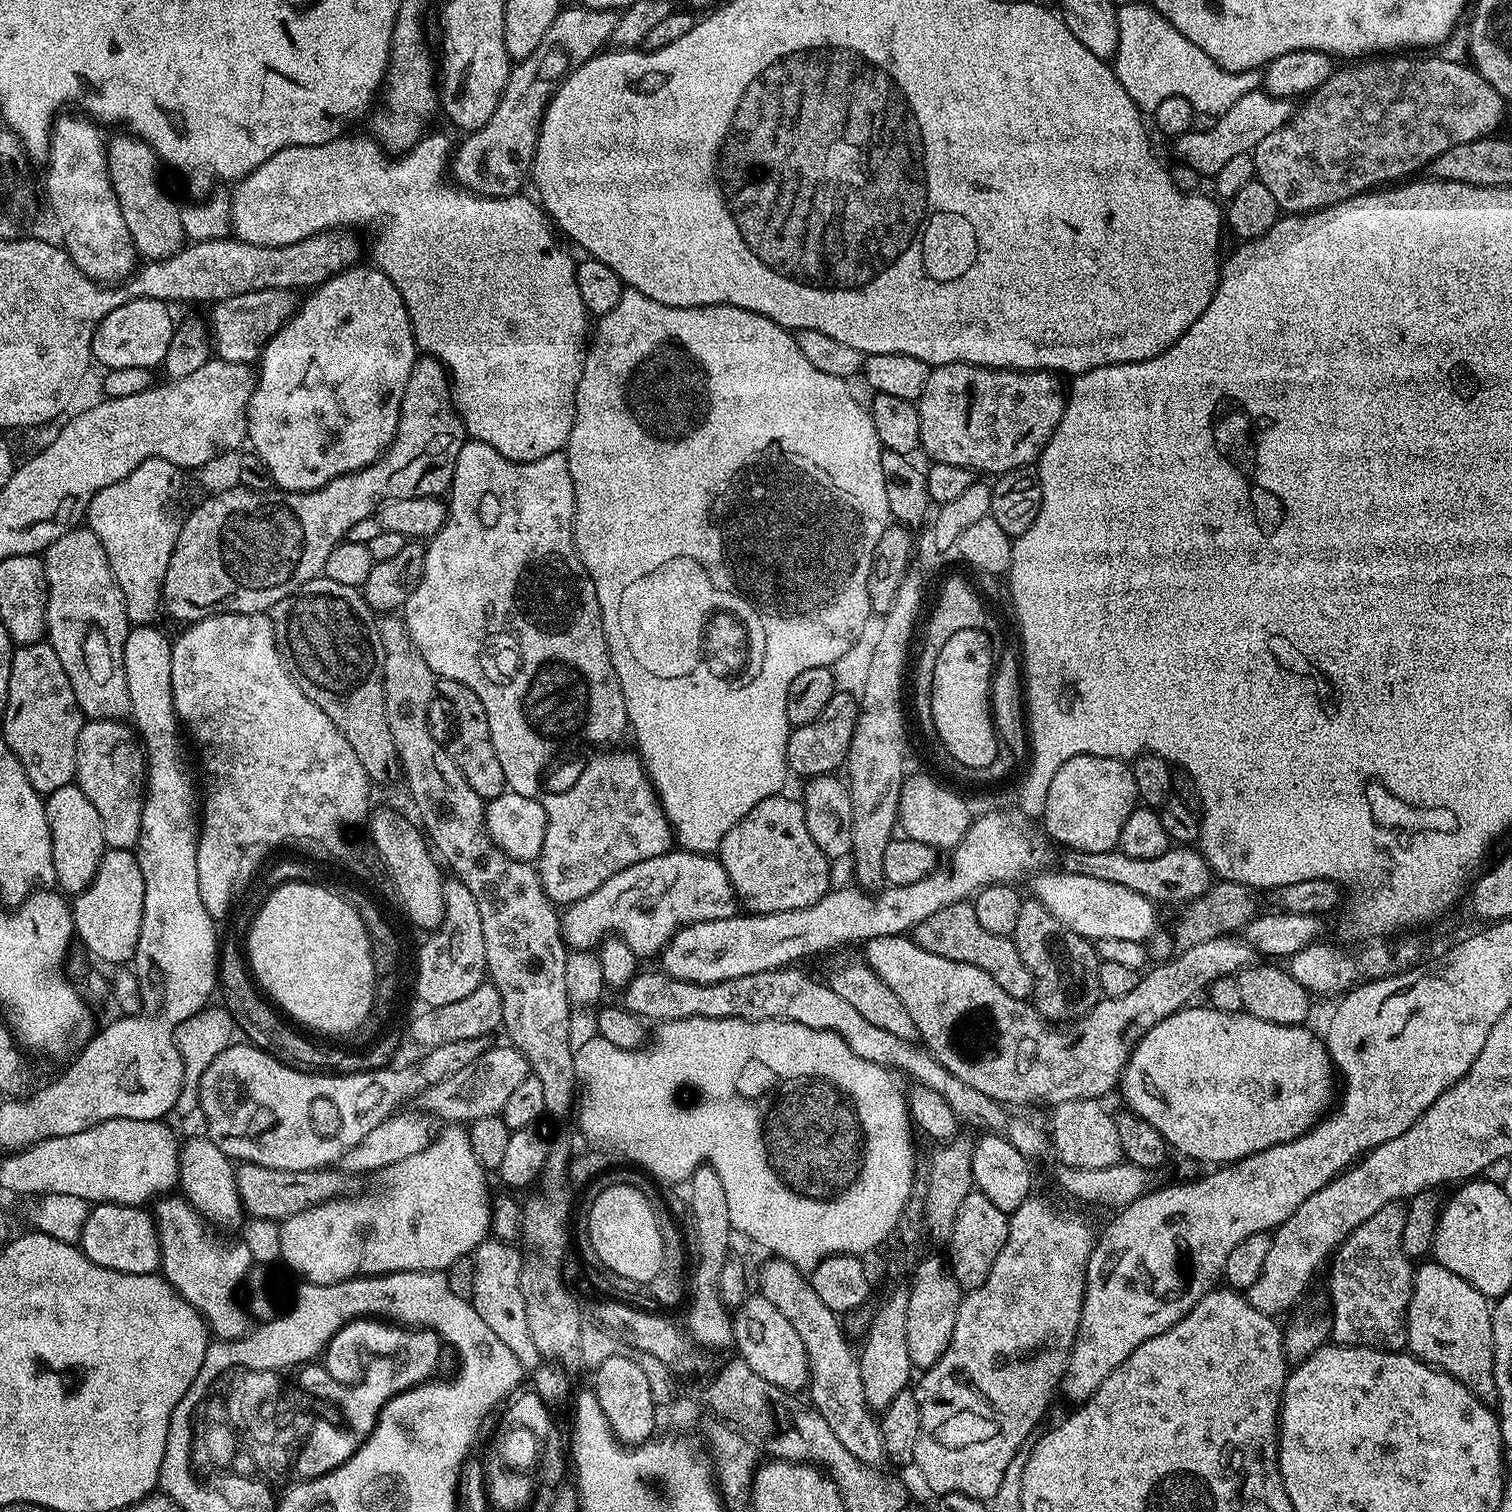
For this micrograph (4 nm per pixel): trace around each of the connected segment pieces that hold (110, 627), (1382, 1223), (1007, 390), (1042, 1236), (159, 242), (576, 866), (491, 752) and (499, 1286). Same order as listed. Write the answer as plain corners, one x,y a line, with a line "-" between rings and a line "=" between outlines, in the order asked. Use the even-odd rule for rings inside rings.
77,526
45,548
42,559
48,583
46,640
58,654
70,686
74,686
80,711
90,720
124,720
131,710
123,666
123,646
130,621
102,542
87,526
=
1397,1202
1382,1206
1374,1218
1347,1236
1331,1257
1328,1292
1332,1295
1330,1336
1335,1343
1399,1352
1408,1346
1408,1303
1412,1297
1414,1264
1401,1254
1407,1207
=
973,364
933,367
928,374
926,390
922,390
918,401
920,448
929,456
929,461
970,468
976,474
1003,474
1035,465
1058,422
1062,422
1066,403
1066,384
1063,382
1055,372
1018,372
1003,368
979,368
=
1032,1194
1028,1200
1022,1202
1008,1218
1008,1233
1006,1242
982,1286
971,1289
961,1299
958,1306
958,1318
954,1326
954,1334
950,1338
950,1346
946,1346
946,1354
938,1358
938,1362
923,1373
920,1385
914,1388
918,1398
918,1406
922,1414
922,1430
918,1430
918,1446
914,1446
914,1468
920,1471
922,1479
928,1483
928,1488
935,1494
945,1492
957,1492
966,1494
970,1498
978,1498
985,1502
992,1500
1002,1482
1002,1474
1006,1466
1010,1466
1010,1458
1018,1454
1029,1443
1028,1435
1036,1428
1036,1423
1044,1416
1052,1395
1057,1395
1064,1379
1064,1371
1068,1365
1068,1359
1072,1354
1072,1347
1076,1342
1079,1332
1080,1320
1083,1318
1084,1302
1084,1276
1088,1272
1088,1260
1091,1258
1093,1245
1097,1239
1097,1233
1092,1233
1088,1220
1080,1212
1071,1212
1068,1208
1059,1208
1048,1200
1043,1200
1037,1194
=
123,135
116,136
113,140
109,139
106,151
108,173
112,179
114,194
118,198
118,206
122,206
122,218
126,218
126,230
130,230
130,238
137,253
145,261
165,260
186,247
186,237
182,230
181,205
175,204
168,197
168,192
160,181
162,161
154,149
139,136
=
600,750
588,760
588,765
576,776
576,781
565,792
552,792
543,797
546,810
546,838
542,842
538,871
540,881
553,905
567,906
594,894
606,878
614,878
618,870
626,870
634,862
646,858
658,858
658,854
669,851
674,844
672,825
664,817
664,808
656,794
644,764
635,751
=
468,684
443,685
442,692
452,696
452,708
456,711
456,737
447,741
448,753
454,758
458,770
470,782
474,794
478,794
485,802
498,798
508,788
507,780
502,772
501,763
497,757
497,741
492,741
492,724
488,714
488,706
485,697
476,693
475,687
=
489,1238
483,1240
477,1246
474,1253
476,1261
476,1269
474,1270
474,1294
470,1301
471,1311
478,1314
478,1318
482,1318
482,1322
486,1322
486,1326
490,1326
490,1330
494,1330
494,1334
498,1338
502,1338
502,1343
510,1350
510,1354
514,1354
514,1358
518,1358
520,1365
526,1370
536,1368
542,1363
542,1357
538,1346
534,1346
534,1338
530,1338
530,1326
526,1326
526,1302
522,1302
522,1286
520,1285
520,1265
522,1256
516,1252
511,1252
511,1247
505,1246
503,1243
497,1242
495,1239

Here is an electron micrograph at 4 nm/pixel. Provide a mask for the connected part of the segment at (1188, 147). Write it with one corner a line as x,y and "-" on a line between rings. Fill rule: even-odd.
1257,90
1246,94
1242,98
1238,98
1238,102
1234,102
1234,106
1230,106
1228,112
1224,112
1221,116
1217,116
1216,124
1203,130
1193,130
1184,136
1175,137
1176,157
1179,163
1190,166
1201,178
1215,178
1218,170
1222,170
1222,166
1226,166
1226,162
1230,162
1230,158
1238,158
1239,156
1247,156
1257,146
1258,142
1262,142
1262,138
1266,138
1266,134
1274,134
1274,130
1278,130
1292,116
1294,104
1291,99
1283,96
1272,96
1269,92

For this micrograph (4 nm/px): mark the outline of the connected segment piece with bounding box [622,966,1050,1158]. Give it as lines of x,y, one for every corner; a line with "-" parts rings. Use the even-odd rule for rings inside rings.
789,966
787,968
775,968
762,974
742,974
742,978
730,978
726,982
714,982
713,984
695,984
694,982
682,982
673,976
665,976
663,971
645,972
640,970
636,976
622,990
622,1007
627,1012
633,1012
635,1016
640,1017
645,1022
663,1022
666,1020
685,1020
686,1018
742,1018
743,1020
789,1020
798,1022
802,1026
810,1026
814,1030
826,1030
827,1032
836,1032
858,1054
858,1058
866,1058
866,1062
874,1062
878,1066
887,1068
893,1073
901,1074
906,1072
913,1076
911,1079
922,1086
930,1086
937,1094
942,1094
946,1098
950,1110
954,1110
959,1121
969,1120
972,1124
978,1124
985,1133
999,1134
1011,1142
1014,1148
1021,1152
1027,1158
1034,1156
1044,1156
1050,1152
1050,1136
1047,1131
1044,1132
1036,1124
1031,1124
1024,1116
1011,1116
1009,1109
998,1103
994,1098
986,1098
986,1094
981,1094
979,1090
974,1090
974,1086
966,1086
962,1078
954,1078
942,1062
938,1062
932,1056
931,1052
920,1047
917,1043
903,1040
890,1034
890,1030
881,1030
879,1026
874,1026
868,1019
862,1018
858,1010
854,1010
842,999
839,994
834,994
830,990
827,982
820,984
816,980
811,980
804,972
799,972
799,967

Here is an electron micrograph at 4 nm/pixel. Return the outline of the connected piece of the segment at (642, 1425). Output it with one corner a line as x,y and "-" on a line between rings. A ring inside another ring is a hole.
617,1354
596,1366
594,1374
596,1374
594,1391
598,1398
598,1406
602,1406
602,1414
606,1414
606,1422
610,1422
616,1439
621,1444
629,1446
651,1440
657,1431
656,1413
658,1413
658,1407
638,1360
632,1356
630,1358
624,1354

